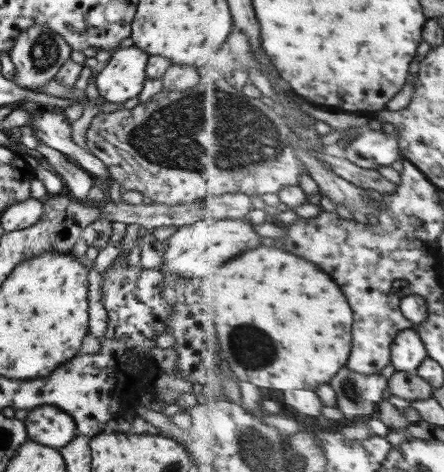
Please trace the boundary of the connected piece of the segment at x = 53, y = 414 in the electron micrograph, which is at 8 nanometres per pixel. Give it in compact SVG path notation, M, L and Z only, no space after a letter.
M50 405L29 410L22 423L27 441L55 449L65 446L76 428L73 419L66 412Z

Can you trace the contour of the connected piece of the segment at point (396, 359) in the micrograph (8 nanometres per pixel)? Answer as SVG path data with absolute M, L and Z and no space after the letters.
M413 329L399 332L390 351L389 361L399 372L418 373L421 364L428 360L427 349L420 334Z

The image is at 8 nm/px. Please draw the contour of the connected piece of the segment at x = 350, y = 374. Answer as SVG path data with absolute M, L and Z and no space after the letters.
M349 366L341 368L339 376L331 380L337 392L337 406L347 418L369 416L378 409L389 387L389 379L379 374L357 374Z

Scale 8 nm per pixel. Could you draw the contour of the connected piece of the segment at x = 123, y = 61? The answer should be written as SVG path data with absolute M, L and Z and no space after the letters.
M133 45L117 48L96 75L95 86L106 102L121 104L137 97L146 80L145 67L148 54Z

